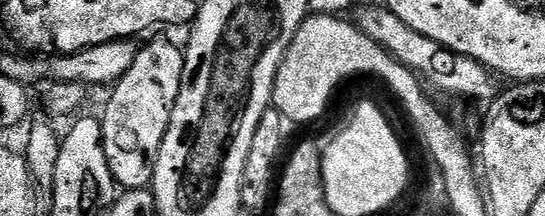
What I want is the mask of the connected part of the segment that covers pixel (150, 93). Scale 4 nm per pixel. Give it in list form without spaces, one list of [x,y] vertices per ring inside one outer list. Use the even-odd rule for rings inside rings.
[[[152,41],[136,50],[134,63],[122,79],[111,86],[112,98],[99,118],[108,166],[121,190],[146,189],[152,184],[162,139],[170,127],[170,115],[182,87],[184,49],[172,41]]]

